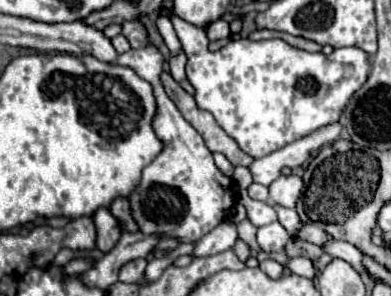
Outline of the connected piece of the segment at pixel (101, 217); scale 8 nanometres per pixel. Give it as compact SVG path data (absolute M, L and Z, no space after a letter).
M100 208L96 214L94 214L94 224L96 224L96 230L98 230L98 238L96 238L96 246L102 254L108 254L118 238L122 236L120 232L120 224L116 222L116 218L110 214L110 210L106 208Z

